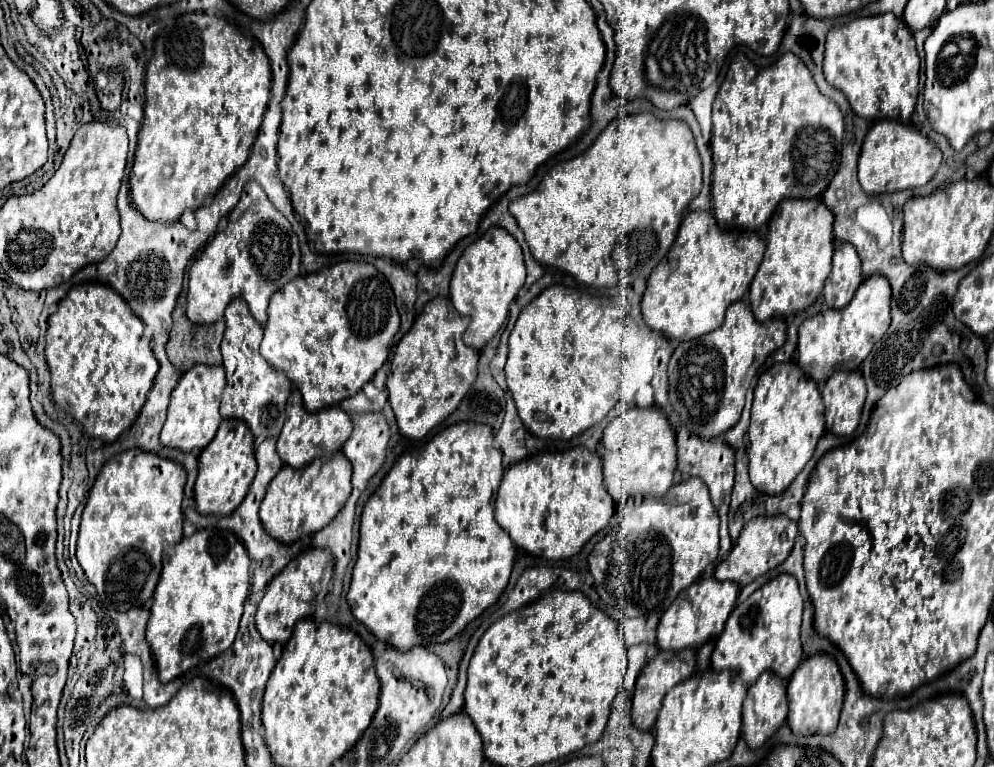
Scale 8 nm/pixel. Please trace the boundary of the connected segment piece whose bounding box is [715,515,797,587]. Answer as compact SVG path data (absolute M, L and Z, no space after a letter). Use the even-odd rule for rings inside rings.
M773 515L773 517L757 517L751 523L745 525L741 531L739 541L735 543L733 551L715 567L715 579L719 581L733 581L737 585L749 585L757 577L769 573L771 569L779 567L791 553L793 541L797 537L797 523L793 523L785 515Z

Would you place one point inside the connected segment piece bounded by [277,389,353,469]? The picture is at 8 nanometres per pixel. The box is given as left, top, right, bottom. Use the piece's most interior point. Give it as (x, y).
(305, 436)

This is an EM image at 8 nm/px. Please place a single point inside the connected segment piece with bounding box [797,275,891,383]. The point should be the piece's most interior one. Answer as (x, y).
(837, 339)

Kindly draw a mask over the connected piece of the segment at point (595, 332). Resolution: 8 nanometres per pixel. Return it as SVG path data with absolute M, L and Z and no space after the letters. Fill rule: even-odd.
M553 285L553 287L547 287L547 289L545 289L545 291L543 291L543 293L541 293L541 295L539 295L539 297L537 297L537 299L533 299L533 301L531 301L531 303L529 303L529 305L527 305L527 307L525 307L525 309L523 309L523 311L521 311L521 313L519 313L519 319L517 319L517 323L515 323L515 327L513 327L513 331L511 331L511 335L509 335L509 357L507 357L507 363L505 363L505 381L507 381L507 387L509 387L509 391L511 391L511 395L513 395L513 401L515 401L515 405L517 405L517 411L519 411L519 417L521 417L521 419L523 419L523 425L525 425L525 427L527 427L527 431L531 431L531 435L539 435L539 439L573 439L573 437L577 437L577 435L579 435L579 433L583 433L583 431L587 431L587 429L591 429L591 427L593 427L593 425L597 425L597 423L599 423L599 421L601 421L601 419L603 419L603 417L605 417L605 415L607 415L607 413L609 413L609 411L611 411L611 409L613 409L613 407L615 407L615 405L617 405L617 403L619 403L619 401L625 401L625 403L629 403L629 401L633 401L633 399L635 399L635 395L637 395L637 391L639 391L639 389L641 389L641 387L643 387L643 385L647 385L647 383L649 383L649 381L651 381L651 377L653 377L653 373L655 373L655 365L653 365L653 355L655 355L655 351L657 351L657 345L655 345L655 339L653 339L653 337L649 337L649 335L645 335L645 333L643 333L643 331L639 331L639 329L637 329L637 327L633 327L633 325L631 325L631 321L629 321L629 317L627 317L627 313L625 313L625 311L623 311L623 309L621 309L621 305L619 305L619 303L617 303L617 301L615 301L615 299L611 299L611 297L591 297L591 295L585 295L585 293L581 293L581 291L577 291L577 289L569 289L569 287L563 287L563 285ZM625 375L633 375L633 399L631 399L631 389L629 389L629 393L627 393L627 395L629 395L629 397L627 397L627 395L625 395L625 389L621 389L621 385L623 385L623 381L625 381Z

